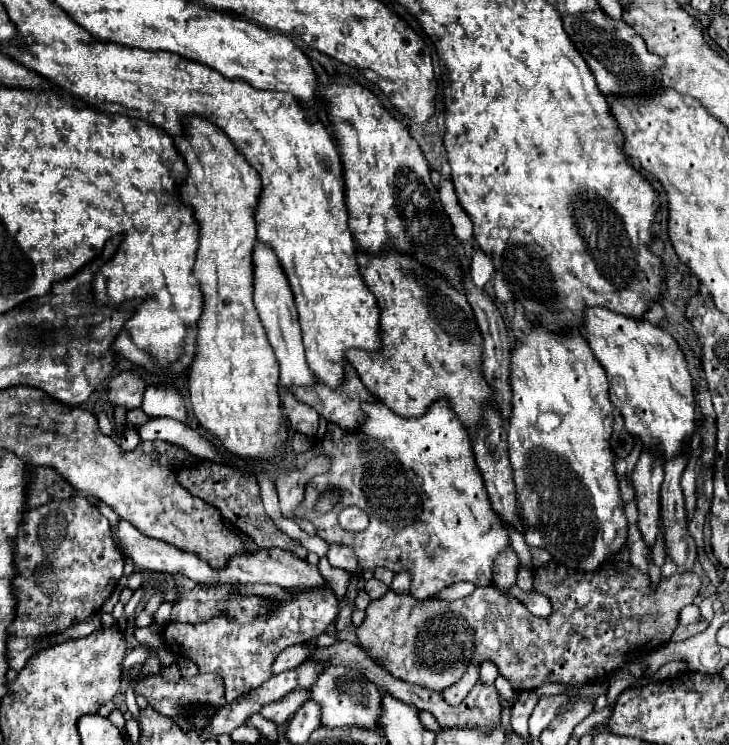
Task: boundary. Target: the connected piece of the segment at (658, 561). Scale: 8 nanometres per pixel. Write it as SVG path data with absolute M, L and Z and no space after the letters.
M655 541L655 543L657 543L657 545L655 545L655 547L651 547L653 565L655 565L655 567L663 567L665 557L667 557L667 553L665 553L665 541Z

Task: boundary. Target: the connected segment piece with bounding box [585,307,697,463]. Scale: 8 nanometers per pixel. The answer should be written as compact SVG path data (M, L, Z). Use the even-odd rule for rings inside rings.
M603 307L585 311L585 337L609 377L609 395L625 419L625 429L643 445L647 441L659 441L663 463L667 457L675 457L683 449L683 441L691 441L697 427L693 379L675 339L645 319L637 321ZM615 373L623 373L623 389L615 385Z

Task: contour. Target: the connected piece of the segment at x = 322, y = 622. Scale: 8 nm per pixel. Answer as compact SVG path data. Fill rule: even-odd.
M321 589L321 591L301 591L297 593L295 601L277 601L273 613L265 619L265 621L253 621L249 625L237 625L233 621L229 621L227 617L219 615L207 623L197 623L197 625L189 625L189 623L167 623L165 625L165 643L169 645L169 649L185 659L191 659L197 667L199 673L219 673L225 681L225 697L227 703L239 699L241 695L257 689L259 685L263 685L269 677L271 677L271 663L275 661L275 657L291 647L291 645L301 645L313 637L319 637L321 633L325 633L325 627L331 623L331 619L337 615L337 597L331 589Z

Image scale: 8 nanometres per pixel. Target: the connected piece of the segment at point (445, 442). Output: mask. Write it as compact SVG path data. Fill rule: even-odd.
M445 401L431 405L419 419L397 417L383 403L367 403L363 405L363 411L367 413L367 421L359 427L359 431L347 433L337 425L327 425L327 437L323 439L321 453L329 455L331 467L323 475L315 475L307 481L305 501L297 509L297 515L311 521L317 527L317 535L329 545L337 543L351 547L361 569L385 567L393 573L407 569L411 573L411 595L417 599L429 599L443 587L457 581L471 581L475 587L491 585L495 557L511 547L509 529L487 501L487 489L483 489L483 477L479 477L479 469L475 465L471 439L457 415ZM333 489L339 491L339 501L325 513L325 519L321 519L321 513L315 513L319 497L323 491ZM347 505L357 505L369 515L369 527L365 531L349 533L339 527L337 515Z

